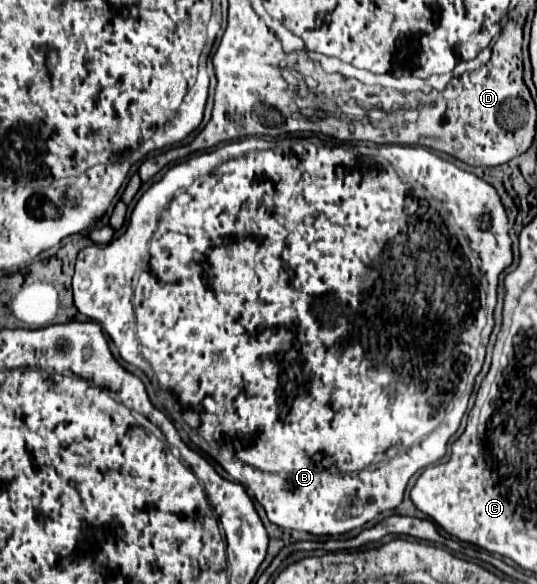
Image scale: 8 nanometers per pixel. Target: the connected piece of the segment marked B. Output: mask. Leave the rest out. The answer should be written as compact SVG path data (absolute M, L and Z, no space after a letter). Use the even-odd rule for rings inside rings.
M244 138L238 142L218 146L216 150L192 156L190 160L172 166L158 182L152 182L152 186L136 202L126 232L108 242L106 246L92 244L84 248L76 260L72 290L78 312L88 316L90 320L96 320L102 326L102 330L112 338L120 356L128 364L146 374L154 374L154 382L158 382L162 388L160 396L164 392L176 398L180 406L180 416L184 424L188 424L190 440L210 458L214 458L236 482L240 482L248 492L252 492L254 498L266 510L268 520L280 528L302 530L314 536L340 536L354 528L362 528L366 522L370 522L372 518L376 518L386 510L398 508L408 480L418 470L424 470L430 464L444 458L446 444L460 426L460 418L468 408L468 396L474 387L475 377L485 360L485 348L494 327L493 314L488 317L486 324L486 307L495 308L498 276L502 274L504 268L512 264L512 240L508 236L508 220L500 196L488 182L457 166L455 161L458 159L450 154L422 148L418 144L398 145L402 146L374 146L374 148L360 144L320 146L314 144L312 140L300 144L298 140L292 138ZM474 250L482 258L482 270L478 270ZM480 334L482 349L478 349ZM476 350L478 365L474 365L470 371L470 362L476 360ZM464 372L466 372L466 394L460 392Z

